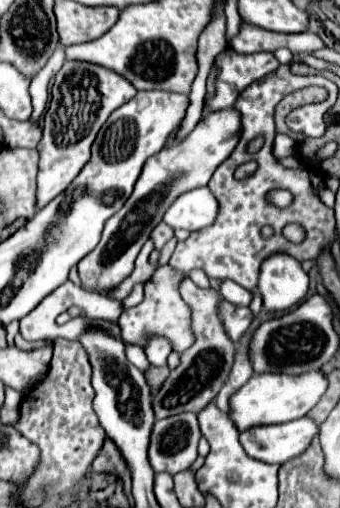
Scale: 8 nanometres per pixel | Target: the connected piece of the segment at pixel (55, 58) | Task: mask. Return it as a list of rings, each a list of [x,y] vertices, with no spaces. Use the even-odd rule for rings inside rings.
[[[57,46],[53,56],[47,60],[47,64],[33,76],[31,80],[31,98],[33,98],[33,114],[31,118],[33,120],[39,120],[45,106],[47,106],[47,100],[49,100],[49,80],[59,72],[59,68],[63,66],[65,62],[65,54],[63,54],[65,46]]]

